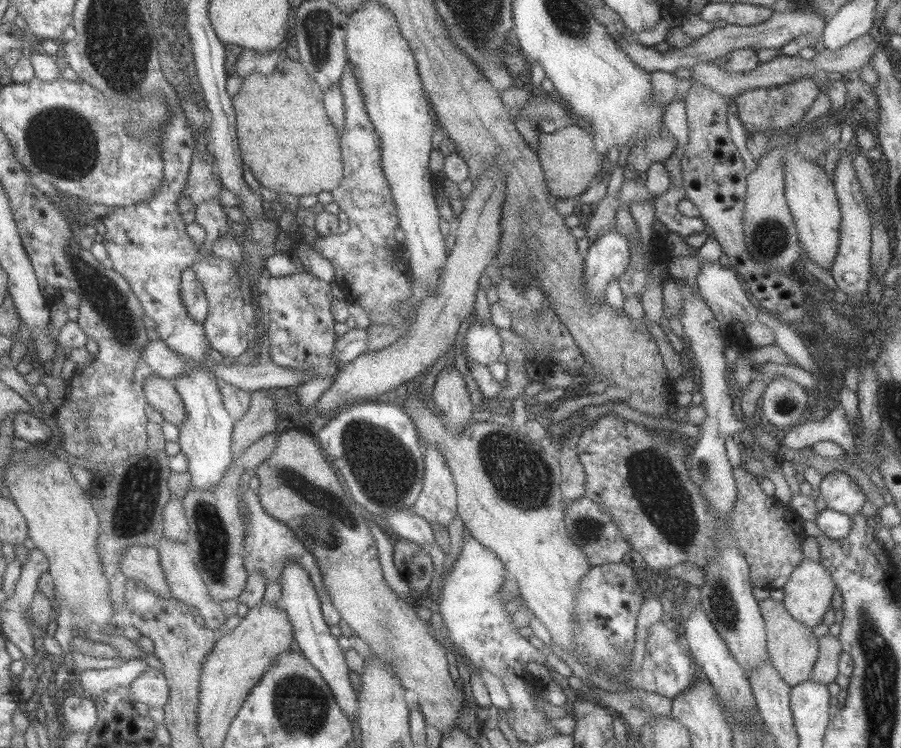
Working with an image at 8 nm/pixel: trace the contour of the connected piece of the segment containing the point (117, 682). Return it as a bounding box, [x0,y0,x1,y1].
[79,660,147,699]

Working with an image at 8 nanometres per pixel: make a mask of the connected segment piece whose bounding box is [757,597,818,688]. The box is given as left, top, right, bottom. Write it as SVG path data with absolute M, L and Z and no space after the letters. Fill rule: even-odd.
M771 597L757 601L758 609L764 620L766 630L766 649L768 659L779 676L790 688L805 681L809 681L812 666L818 655L818 638L813 635L811 628L802 622L797 622L784 607L781 601Z

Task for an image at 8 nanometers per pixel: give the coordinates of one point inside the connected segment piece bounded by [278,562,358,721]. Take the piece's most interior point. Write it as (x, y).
(299, 600)

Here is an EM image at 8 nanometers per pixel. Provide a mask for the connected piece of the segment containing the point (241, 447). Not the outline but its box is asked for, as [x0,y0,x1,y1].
[231,389,275,460]

